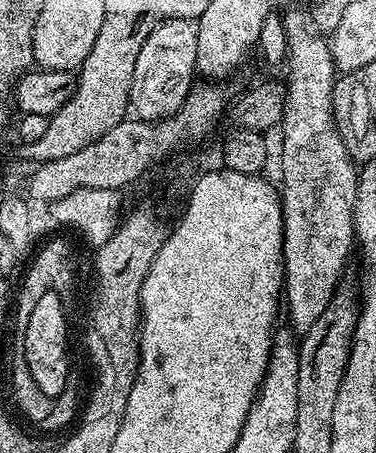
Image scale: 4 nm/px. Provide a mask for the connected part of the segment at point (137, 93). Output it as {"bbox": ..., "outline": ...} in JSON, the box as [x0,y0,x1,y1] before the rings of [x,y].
{"bbox":[129,19,196,112],"outline":[[[167,19],[160,23],[149,34],[147,41],[143,41],[143,49],[139,49],[139,61],[135,61],[135,77],[129,94],[132,106],[172,112],[179,97],[184,97],[189,93],[195,79],[196,62],[196,22],[191,19]]]}

